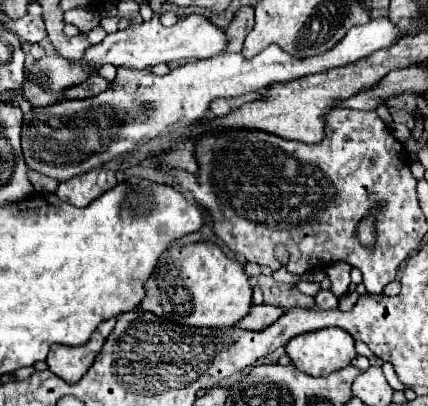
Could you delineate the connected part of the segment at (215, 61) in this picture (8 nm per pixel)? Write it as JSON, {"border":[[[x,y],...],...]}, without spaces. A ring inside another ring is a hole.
{"border":[[[376,16],[368,24],[354,26],[354,30],[350,30],[332,50],[308,58],[294,58],[278,44],[270,44],[254,58],[244,58],[242,52],[222,52],[208,60],[176,66],[166,76],[120,66],[114,82],[102,94],[86,100],[62,100],[48,106],[34,106],[24,116],[22,150],[26,154],[26,164],[30,170],[66,182],[68,178],[94,170],[110,162],[114,156],[130,152],[156,136],[184,130],[194,122],[200,122],[210,110],[214,98],[242,96],[264,90],[276,82],[290,82],[308,74],[352,64],[376,50],[390,48],[404,34],[406,30],[394,24],[388,16]]]}

